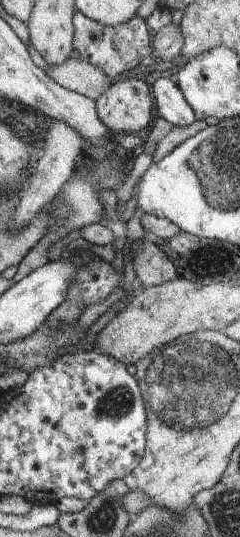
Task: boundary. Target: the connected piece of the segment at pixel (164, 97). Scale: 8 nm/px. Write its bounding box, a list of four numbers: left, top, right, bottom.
[154,77,197,126]

